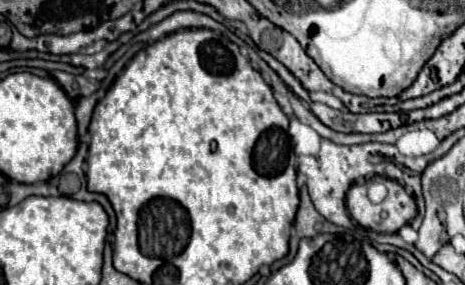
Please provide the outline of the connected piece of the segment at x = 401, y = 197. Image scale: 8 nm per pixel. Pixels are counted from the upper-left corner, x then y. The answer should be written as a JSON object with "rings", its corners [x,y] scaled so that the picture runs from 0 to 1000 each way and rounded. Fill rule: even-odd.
{"rings":[[[815,625],[828,653],[832,653],[832,667],[837,667],[837,688],[832,688],[832,702],[828,709],[819,709],[819,716],[802,716],[802,709],[794,709],[794,695],[789,695],[789,646],[759,646],[755,660],[751,660],[751,674],[746,674],[746,737],[751,737],[751,751],[776,786],[776,793],[785,793],[785,800],[798,800],[798,807],[806,807],[806,814],[854,814],[867,786],[880,786],[888,765],[892,765],[892,751],[897,751],[897,716],[892,716],[892,702],[871,674],[871,660],[862,653],[862,646],[854,646],[849,632],[837,632],[837,625]]]}

